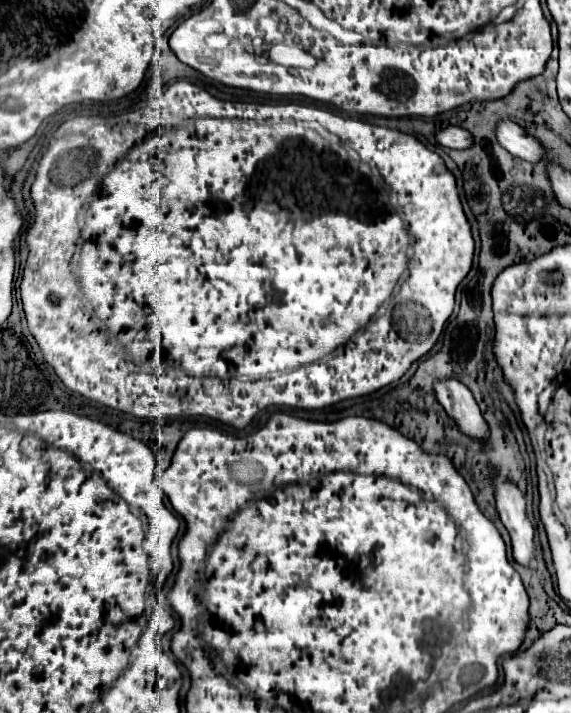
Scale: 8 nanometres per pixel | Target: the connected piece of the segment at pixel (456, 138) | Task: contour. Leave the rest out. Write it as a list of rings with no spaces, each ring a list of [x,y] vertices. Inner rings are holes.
[[[444,127],[436,133],[436,141],[442,145],[442,147],[448,147],[448,149],[468,149],[472,147],[472,135],[468,135],[466,129],[460,129],[460,127]]]

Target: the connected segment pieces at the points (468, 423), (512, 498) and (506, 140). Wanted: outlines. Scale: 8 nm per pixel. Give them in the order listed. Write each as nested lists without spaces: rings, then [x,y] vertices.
[[[440,377],[434,383],[434,391],[440,405],[458,423],[462,433],[474,439],[484,439],[488,435],[488,425],[482,419],[472,391],[462,381],[456,377]]]
[[[494,483],[494,487],[500,519],[512,539],[512,557],[518,565],[530,567],[534,561],[534,527],[526,515],[524,495],[512,483]]]
[[[500,119],[496,123],[496,139],[498,143],[508,151],[512,153],[514,157],[520,157],[520,159],[526,159],[526,161],[538,161],[542,157],[542,147],[540,143],[530,137],[520,125],[516,125],[514,121],[510,119]]]

